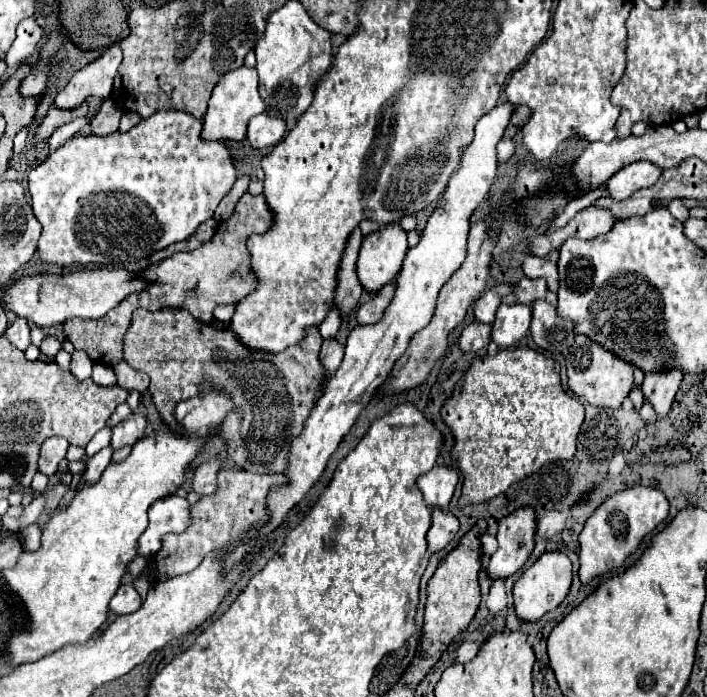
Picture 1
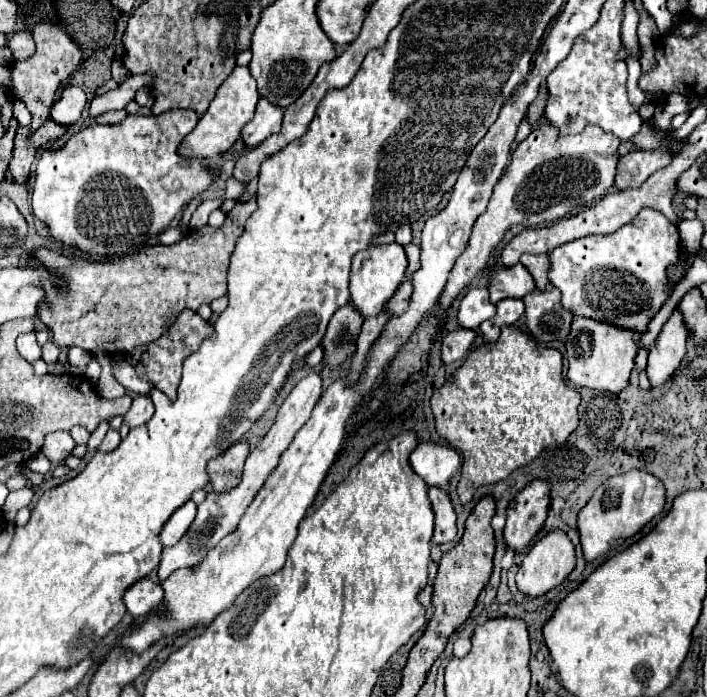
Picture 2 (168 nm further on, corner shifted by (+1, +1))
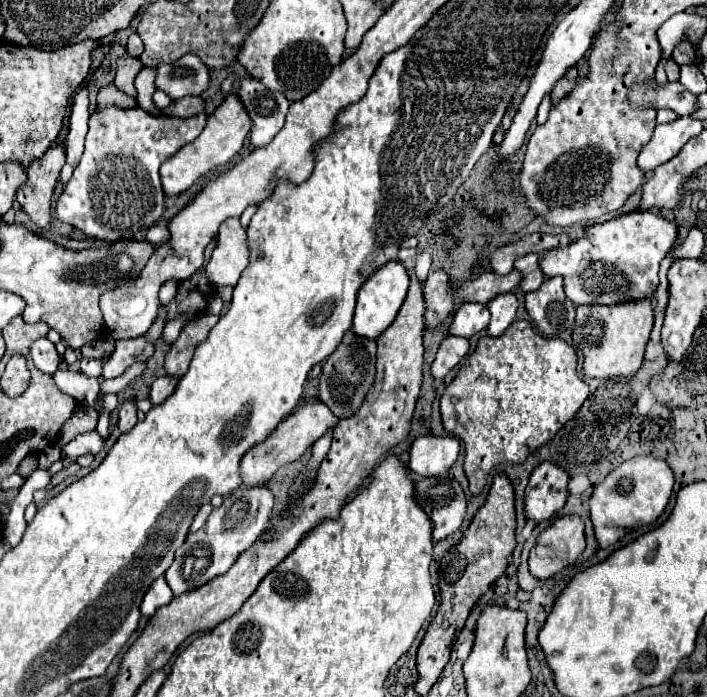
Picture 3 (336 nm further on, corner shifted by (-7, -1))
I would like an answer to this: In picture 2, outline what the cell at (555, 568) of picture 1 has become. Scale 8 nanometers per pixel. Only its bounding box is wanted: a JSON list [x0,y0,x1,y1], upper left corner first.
[516,530,576,596]

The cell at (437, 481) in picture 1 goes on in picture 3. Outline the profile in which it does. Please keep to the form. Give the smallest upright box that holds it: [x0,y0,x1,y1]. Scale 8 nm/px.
[408,436,460,476]

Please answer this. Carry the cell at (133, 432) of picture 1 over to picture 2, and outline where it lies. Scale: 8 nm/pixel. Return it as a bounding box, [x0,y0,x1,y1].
[126,394,154,428]

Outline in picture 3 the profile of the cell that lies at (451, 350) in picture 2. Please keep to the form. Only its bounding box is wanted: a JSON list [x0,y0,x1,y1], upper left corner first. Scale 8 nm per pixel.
[432,336,470,380]

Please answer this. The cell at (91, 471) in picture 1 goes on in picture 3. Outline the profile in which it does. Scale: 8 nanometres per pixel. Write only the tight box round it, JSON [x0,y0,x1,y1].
[118,400,136,434]

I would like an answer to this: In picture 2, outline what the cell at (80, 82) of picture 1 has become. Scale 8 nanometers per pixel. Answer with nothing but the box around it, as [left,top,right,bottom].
[52,86,86,126]

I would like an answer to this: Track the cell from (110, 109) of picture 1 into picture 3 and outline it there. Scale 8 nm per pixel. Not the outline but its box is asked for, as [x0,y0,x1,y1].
[98,84,136,108]

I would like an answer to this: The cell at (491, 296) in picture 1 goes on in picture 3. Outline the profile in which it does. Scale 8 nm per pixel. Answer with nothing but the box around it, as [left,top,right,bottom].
[450,302,490,338]

